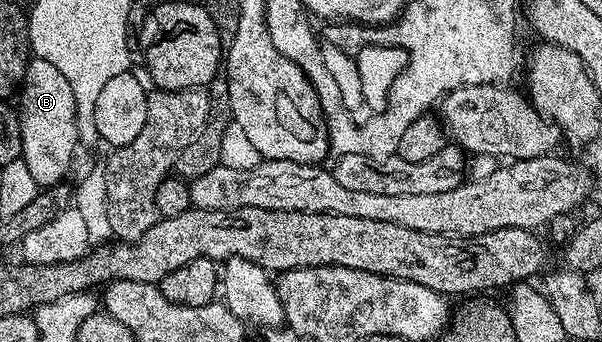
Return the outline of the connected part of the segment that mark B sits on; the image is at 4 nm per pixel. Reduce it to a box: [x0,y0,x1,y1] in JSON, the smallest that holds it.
[18,58,79,188]

